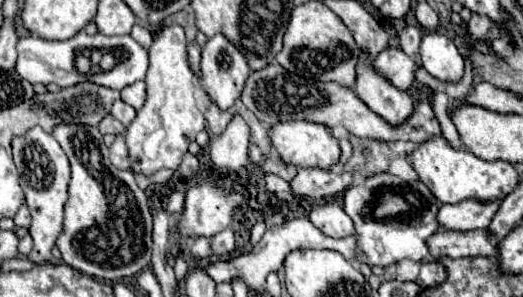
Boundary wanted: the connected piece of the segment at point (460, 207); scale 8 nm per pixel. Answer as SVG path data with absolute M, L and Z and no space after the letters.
M465 199L455 205L441 205L439 223L451 231L483 229L491 223L497 209L499 209L499 201Z

